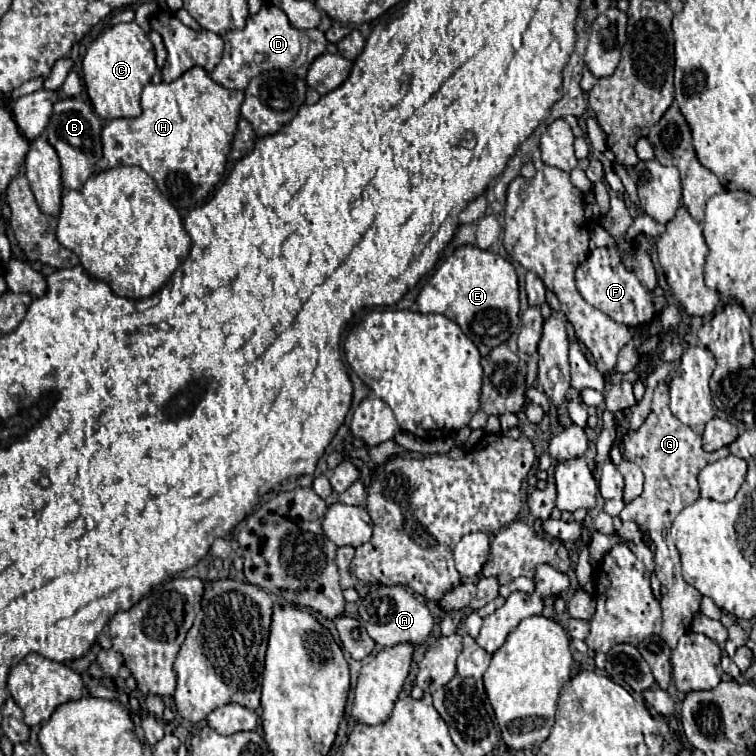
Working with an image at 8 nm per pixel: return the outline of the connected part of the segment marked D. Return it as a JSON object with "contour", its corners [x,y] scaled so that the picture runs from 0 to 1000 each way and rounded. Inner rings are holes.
{"contour":[[[349,5],[341,19],[328,24],[320,40],[304,40],[296,48],[296,74],[288,82],[288,87],[278,95],[278,103],[302,119],[323,119],[333,101],[354,90],[381,93],[402,103],[413,79],[429,71],[431,61],[434,61],[434,53],[429,42],[423,42],[421,37],[392,40],[384,34],[378,19],[370,11],[365,11],[362,5]],[[339,71],[341,71],[341,93],[339,93]]]}

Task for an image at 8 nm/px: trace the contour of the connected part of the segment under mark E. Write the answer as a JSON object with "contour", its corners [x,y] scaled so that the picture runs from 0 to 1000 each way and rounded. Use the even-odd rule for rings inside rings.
{"contour":[[[608,325],[556,384],[550,402],[558,415],[587,415],[627,452],[646,460],[667,455],[688,427],[685,366],[677,349],[630,325]]]}

